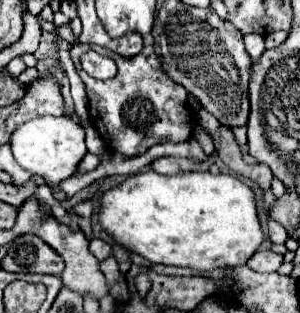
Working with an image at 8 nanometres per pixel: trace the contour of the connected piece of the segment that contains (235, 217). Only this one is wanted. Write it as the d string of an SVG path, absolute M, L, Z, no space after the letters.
M154 170L138 172L102 194L98 220L100 226L114 238L114 242L122 244L130 252L140 254L154 264L188 266L198 272L224 266L242 266L264 240L256 214L254 192L232 174L214 176L210 172L190 172L162 176Z

